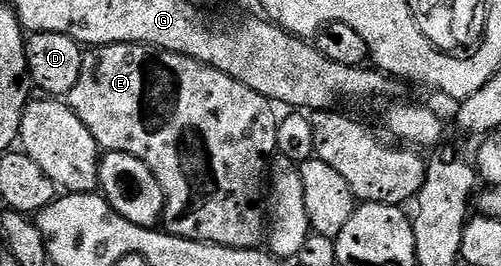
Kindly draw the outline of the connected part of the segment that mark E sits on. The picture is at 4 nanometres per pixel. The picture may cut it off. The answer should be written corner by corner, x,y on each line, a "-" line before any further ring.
116,42
86,49
84,55
83,72
67,95
67,105
87,124
102,151
127,152
155,172
165,197
165,233
227,248
258,249
267,238
267,175
277,154
278,107
215,67
169,50

